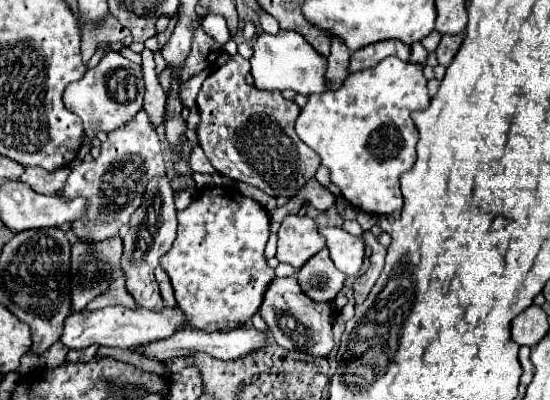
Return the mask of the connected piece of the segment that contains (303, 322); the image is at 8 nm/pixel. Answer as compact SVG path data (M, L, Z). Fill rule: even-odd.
M276 277L268 285L268 291L264 293L264 301L260 305L260 315L270 327L276 343L286 349L328 357L328 353L334 347L332 323L330 323L332 307L328 303L314 303L312 299L308 299L294 277L284 277L284 279Z

